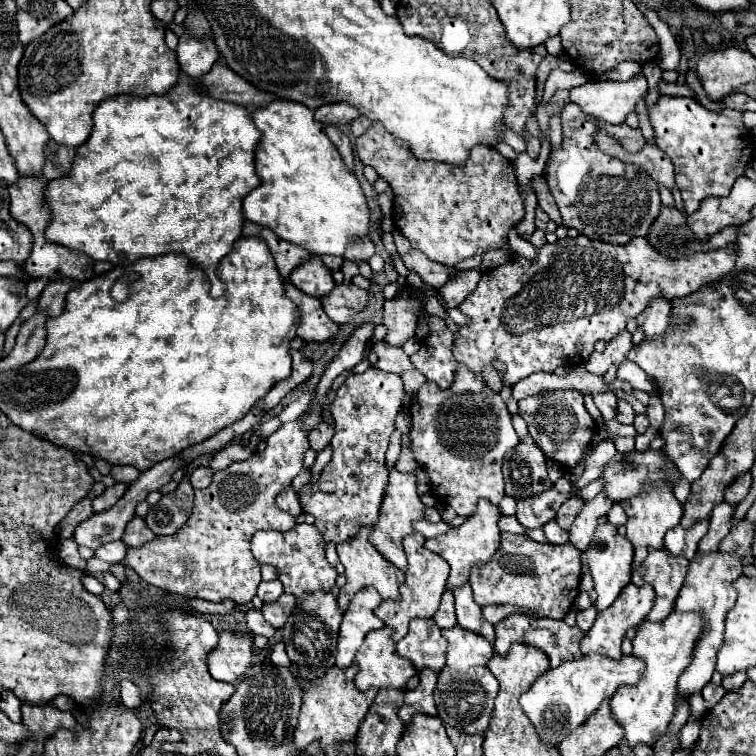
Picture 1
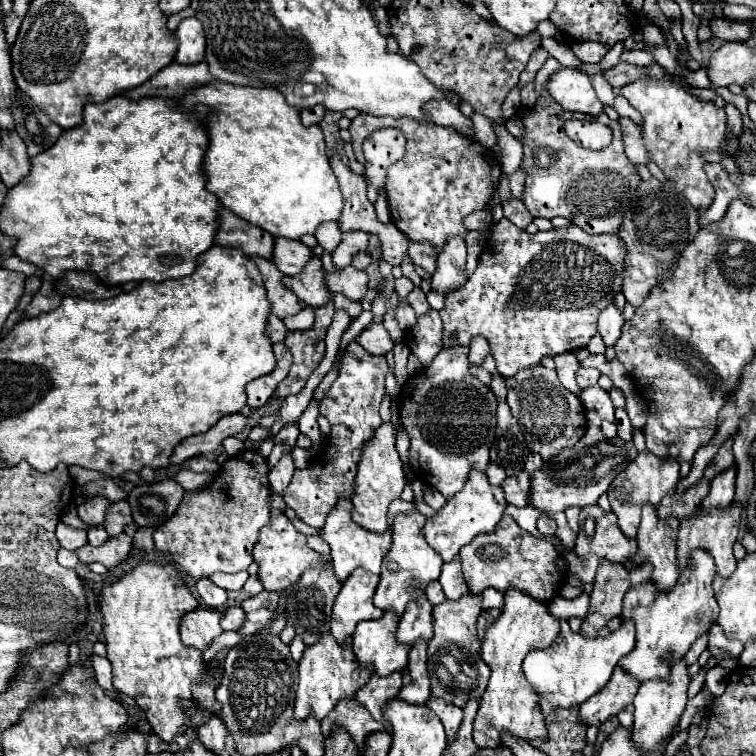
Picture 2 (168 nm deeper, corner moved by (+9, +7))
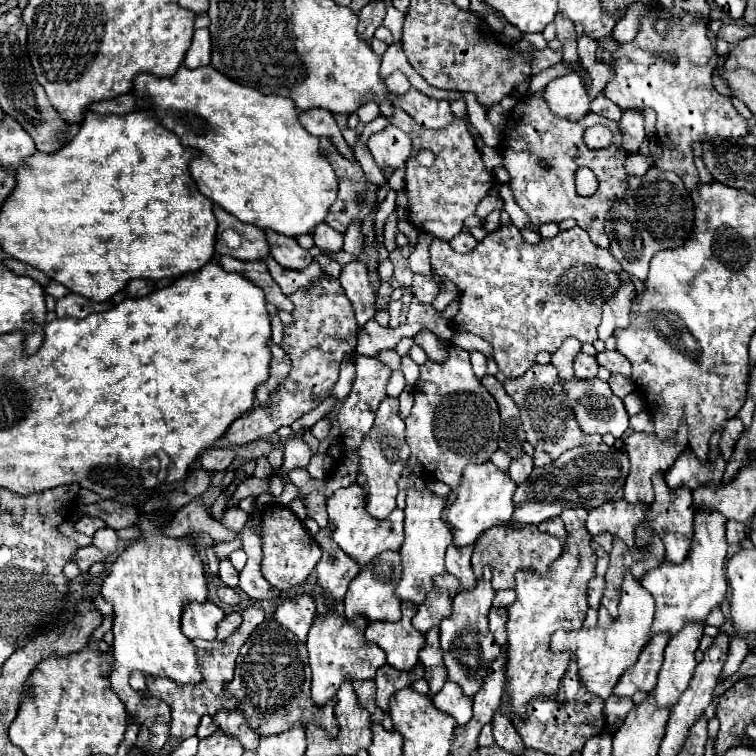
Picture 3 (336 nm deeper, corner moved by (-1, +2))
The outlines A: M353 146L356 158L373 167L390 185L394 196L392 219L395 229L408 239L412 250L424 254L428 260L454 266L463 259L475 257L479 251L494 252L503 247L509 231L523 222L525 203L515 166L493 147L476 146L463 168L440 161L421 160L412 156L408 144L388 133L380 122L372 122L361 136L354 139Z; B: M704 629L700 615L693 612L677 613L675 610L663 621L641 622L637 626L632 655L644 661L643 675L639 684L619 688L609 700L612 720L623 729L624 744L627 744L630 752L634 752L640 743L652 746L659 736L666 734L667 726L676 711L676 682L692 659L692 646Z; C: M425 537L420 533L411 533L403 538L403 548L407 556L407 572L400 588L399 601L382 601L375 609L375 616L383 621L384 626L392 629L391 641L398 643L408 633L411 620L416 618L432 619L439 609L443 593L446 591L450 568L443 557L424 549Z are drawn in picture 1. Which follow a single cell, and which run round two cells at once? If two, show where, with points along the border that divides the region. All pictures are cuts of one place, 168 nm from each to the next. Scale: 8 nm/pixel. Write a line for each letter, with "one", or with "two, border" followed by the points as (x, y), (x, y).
A: one
B: one
C: one

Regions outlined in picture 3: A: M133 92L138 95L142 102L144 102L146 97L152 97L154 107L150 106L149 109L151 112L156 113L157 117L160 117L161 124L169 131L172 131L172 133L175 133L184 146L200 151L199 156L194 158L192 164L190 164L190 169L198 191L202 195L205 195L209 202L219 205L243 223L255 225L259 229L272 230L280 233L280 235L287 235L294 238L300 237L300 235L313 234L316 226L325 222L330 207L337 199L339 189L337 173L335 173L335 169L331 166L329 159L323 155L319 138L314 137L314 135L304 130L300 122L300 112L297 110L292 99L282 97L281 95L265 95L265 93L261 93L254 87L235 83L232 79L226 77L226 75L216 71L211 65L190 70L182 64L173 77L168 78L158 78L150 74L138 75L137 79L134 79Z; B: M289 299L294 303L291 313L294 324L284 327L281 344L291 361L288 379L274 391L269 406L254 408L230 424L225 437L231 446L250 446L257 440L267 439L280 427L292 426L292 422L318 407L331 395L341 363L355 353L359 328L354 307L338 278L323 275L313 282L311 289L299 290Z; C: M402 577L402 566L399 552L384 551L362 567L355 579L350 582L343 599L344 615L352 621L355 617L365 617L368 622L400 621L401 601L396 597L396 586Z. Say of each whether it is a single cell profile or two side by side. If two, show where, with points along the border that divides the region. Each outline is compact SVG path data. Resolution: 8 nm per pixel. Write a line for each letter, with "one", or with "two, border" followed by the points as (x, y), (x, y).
A: one
B: one
C: one

